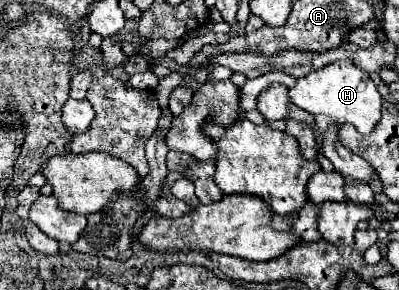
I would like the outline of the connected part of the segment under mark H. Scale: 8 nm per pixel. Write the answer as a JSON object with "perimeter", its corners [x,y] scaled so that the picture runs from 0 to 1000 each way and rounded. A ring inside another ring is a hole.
{"perimeter":[[[875,200],[830,214],[825,228],[810,228],[749,269],[744,290],[724,310],[724,338],[739,366],[759,372],[774,393],[815,393],[830,400],[845,428],[885,428],[905,462],[925,462],[940,441],[960,372],[960,338],[930,262],[895,234],[895,221],[885,221],[885,207]]]}

